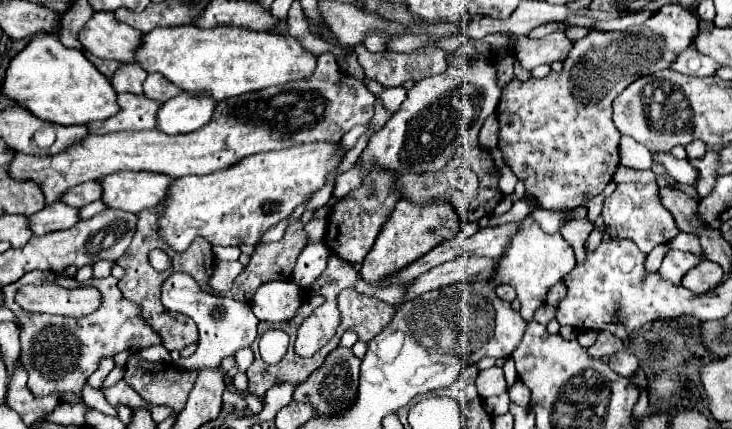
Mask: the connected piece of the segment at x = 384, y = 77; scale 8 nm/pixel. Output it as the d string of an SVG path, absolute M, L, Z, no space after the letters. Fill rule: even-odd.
M360 43L354 50L366 76L380 82L386 88L402 86L412 78L416 78L418 82L426 76L446 72L446 52L442 48L422 48L410 54L390 50L372 54Z

